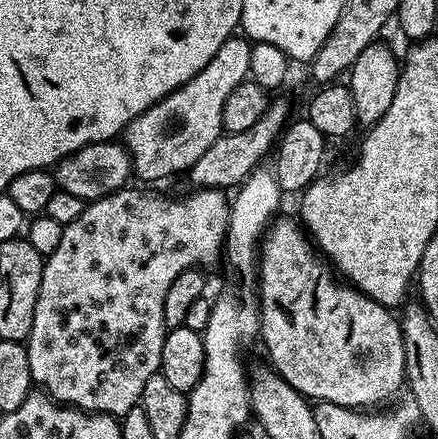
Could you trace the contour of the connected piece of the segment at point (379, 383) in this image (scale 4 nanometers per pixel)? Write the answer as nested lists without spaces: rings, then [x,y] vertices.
[[[281,216],[269,227],[259,251],[260,278],[259,338],[265,341],[272,369],[287,380],[287,384],[310,400],[358,411],[384,407],[384,402],[392,403],[402,393],[406,385],[405,353],[398,315],[390,307],[379,305],[360,290],[339,280],[328,261],[319,257],[300,221],[293,219],[292,222]]]

